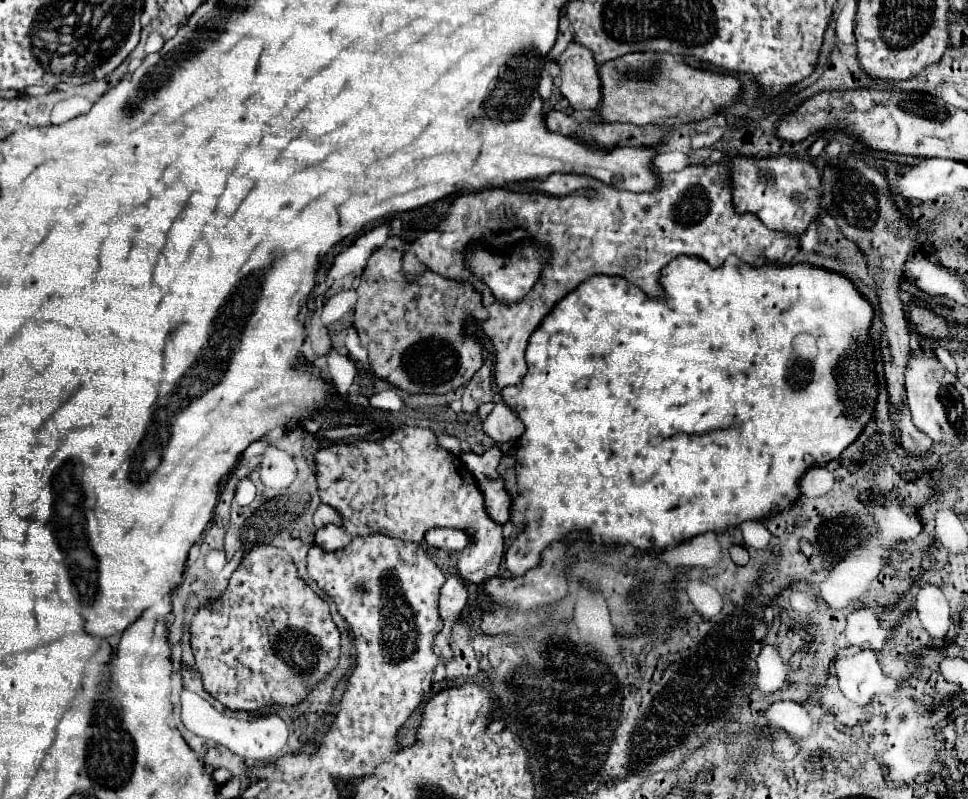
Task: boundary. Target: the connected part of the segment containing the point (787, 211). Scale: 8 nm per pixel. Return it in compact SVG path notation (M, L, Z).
M820 137L806 153L804 159L794 157L734 157L726 159L730 171L730 193L736 213L756 215L768 229L784 231L792 237L800 237L812 221L818 221L822 207L818 201L820 173L814 165L814 159L824 151L826 139Z

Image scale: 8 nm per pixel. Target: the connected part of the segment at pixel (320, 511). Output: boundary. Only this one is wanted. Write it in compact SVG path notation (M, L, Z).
M320 504L313 515L313 522L317 529L327 525L341 525L341 519L338 513L329 505Z

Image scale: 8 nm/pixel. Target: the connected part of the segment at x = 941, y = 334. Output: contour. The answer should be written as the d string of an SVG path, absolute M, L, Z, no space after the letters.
M910 305L908 317L916 325L916 331L922 333L924 337L938 337L938 339L948 337L948 323L942 317L934 315L932 311L918 305Z

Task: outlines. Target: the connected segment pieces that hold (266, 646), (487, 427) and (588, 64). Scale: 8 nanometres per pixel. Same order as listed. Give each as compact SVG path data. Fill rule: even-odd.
M264 543L250 549L240 567L232 573L226 593L194 615L190 635L206 691L230 711L256 711L272 703L296 705L306 699L310 687L338 665L340 653L340 631L328 613L328 603L304 583L284 549Z
M502 403L494 405L494 411L490 413L490 419L482 421L484 433L494 433L496 443L508 443L520 439L520 433L524 431L524 425L516 415Z
M570 43L558 59L558 65L562 69L560 91L570 101L572 109L598 109L602 99L602 83L590 49L580 43Z

